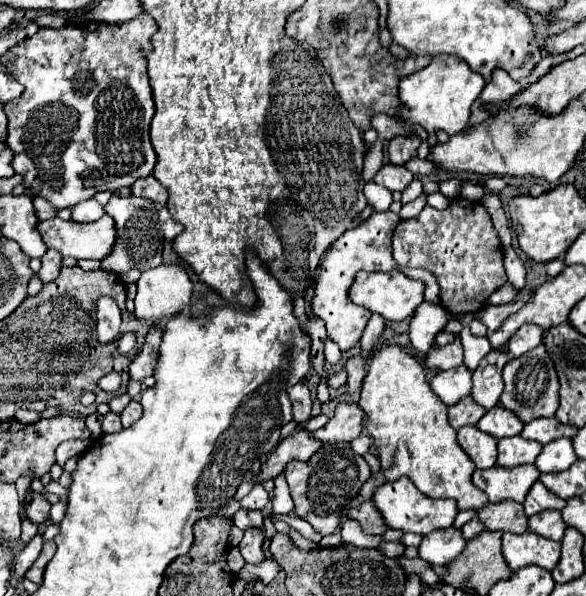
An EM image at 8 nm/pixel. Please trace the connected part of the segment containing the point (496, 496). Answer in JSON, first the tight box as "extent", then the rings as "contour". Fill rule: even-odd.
{"extent":[474,465,540,503],"contour":[[[520,465],[512,469],[490,467],[474,471],[474,485],[488,495],[492,503],[500,503],[506,499],[524,503],[528,489],[538,481],[540,471],[534,465]]]}

